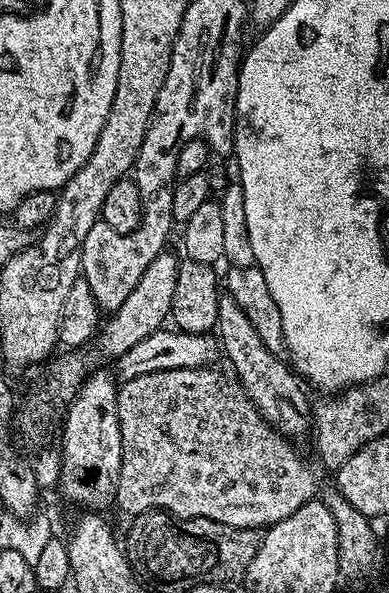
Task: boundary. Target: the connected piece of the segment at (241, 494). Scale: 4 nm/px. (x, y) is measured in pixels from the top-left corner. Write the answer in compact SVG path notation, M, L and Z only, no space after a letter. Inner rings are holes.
M199 367L146 373L118 386L123 449L121 467L115 476L115 503L117 499L129 517L146 511L168 511L182 519L210 519L223 525L268 529L283 517L291 517L299 505L318 494L317 475L297 456L289 444L292 442L257 412L240 386L225 383L224 377L213 370Z

